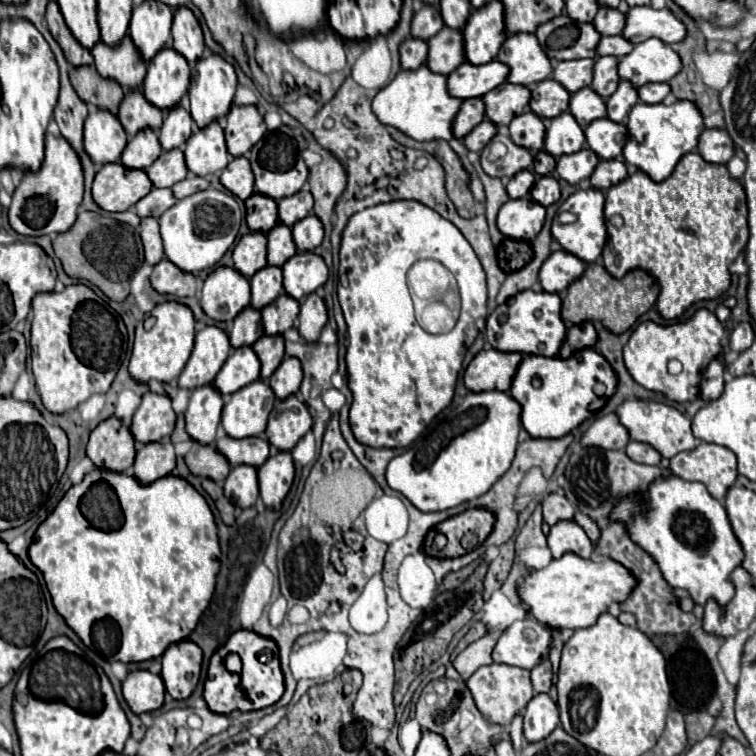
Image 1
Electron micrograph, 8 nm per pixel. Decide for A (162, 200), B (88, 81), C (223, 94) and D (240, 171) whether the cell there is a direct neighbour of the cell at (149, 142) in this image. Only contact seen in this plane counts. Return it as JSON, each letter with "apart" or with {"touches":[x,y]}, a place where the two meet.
{"A":"apart","B":"apart","C":"apart","D":"apart"}

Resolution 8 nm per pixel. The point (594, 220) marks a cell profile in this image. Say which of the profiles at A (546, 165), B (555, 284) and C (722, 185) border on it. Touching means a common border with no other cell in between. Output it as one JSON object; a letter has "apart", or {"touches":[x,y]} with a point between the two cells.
{"A":"apart","B":{"touches":[574,254]},"C":{"touches":[605,223]}}

